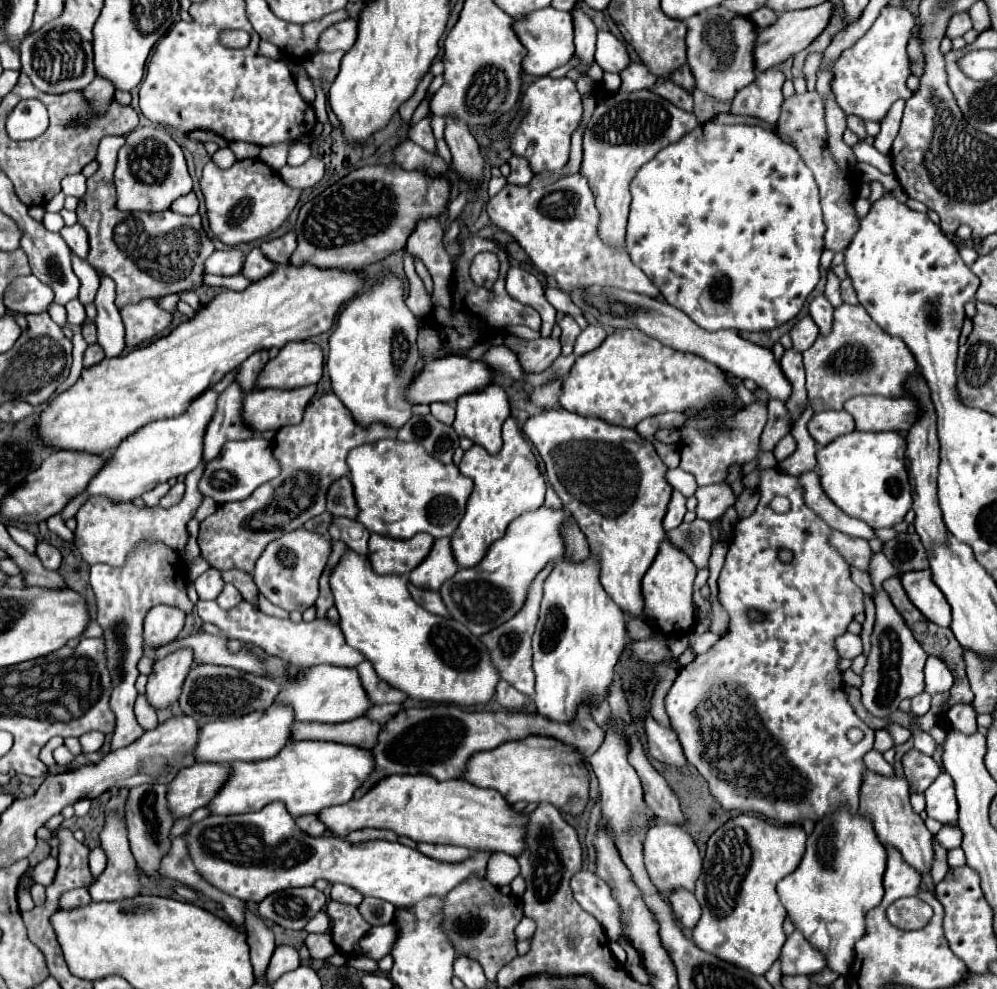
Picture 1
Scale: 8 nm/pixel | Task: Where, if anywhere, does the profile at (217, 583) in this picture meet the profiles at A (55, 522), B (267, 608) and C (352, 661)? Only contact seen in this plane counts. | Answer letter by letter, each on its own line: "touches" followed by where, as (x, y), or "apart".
A: apart
B: apart
C: touches (208, 599)

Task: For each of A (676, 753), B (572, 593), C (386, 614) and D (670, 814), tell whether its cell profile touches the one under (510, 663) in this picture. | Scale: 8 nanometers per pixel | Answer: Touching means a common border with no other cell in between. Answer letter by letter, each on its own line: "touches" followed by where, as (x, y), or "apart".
A: apart
B: touches (534, 631)
C: touches (490, 657)
D: apart

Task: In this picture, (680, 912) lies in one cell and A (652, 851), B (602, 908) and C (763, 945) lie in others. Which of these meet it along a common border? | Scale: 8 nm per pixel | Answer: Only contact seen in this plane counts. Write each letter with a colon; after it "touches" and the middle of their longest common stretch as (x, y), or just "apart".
A: touches (682, 888)
B: apart
C: touches (701, 911)

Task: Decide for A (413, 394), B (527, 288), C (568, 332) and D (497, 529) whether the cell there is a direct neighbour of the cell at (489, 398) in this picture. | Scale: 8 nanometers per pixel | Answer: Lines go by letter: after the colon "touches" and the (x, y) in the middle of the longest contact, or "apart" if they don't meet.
A: touches (473, 391)
B: apart
C: apart
D: touches (501, 439)

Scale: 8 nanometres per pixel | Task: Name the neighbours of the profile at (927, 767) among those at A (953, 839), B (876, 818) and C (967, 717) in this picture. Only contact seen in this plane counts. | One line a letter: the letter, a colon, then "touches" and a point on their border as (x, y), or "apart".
A: apart
B: touches (908, 784)
C: apart

